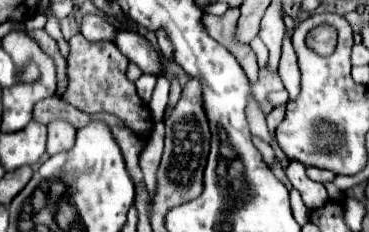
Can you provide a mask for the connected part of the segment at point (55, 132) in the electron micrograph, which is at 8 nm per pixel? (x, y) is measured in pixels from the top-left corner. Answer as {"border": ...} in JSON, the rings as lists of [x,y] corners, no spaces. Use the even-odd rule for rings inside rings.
{"border":[[[53,120],[47,124],[49,128],[49,140],[47,140],[47,154],[59,154],[69,148],[73,148],[75,142],[75,126],[67,120]]]}

